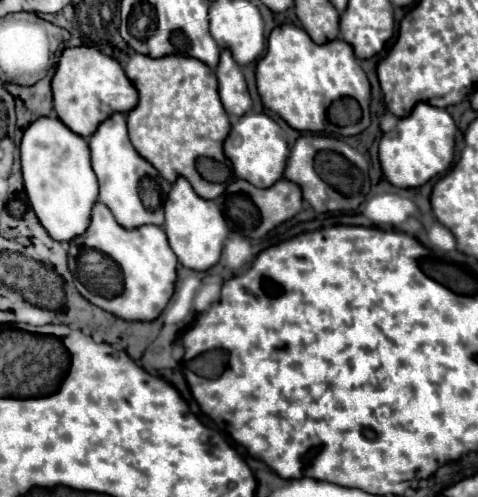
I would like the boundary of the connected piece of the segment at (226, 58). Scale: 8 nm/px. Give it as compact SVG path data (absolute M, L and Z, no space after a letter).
M222 50L222 54L220 54L220 64L216 68L216 78L218 78L220 100L226 108L226 112L234 114L234 116L246 114L252 108L252 98L248 94L242 70L234 62L234 58L228 50Z

